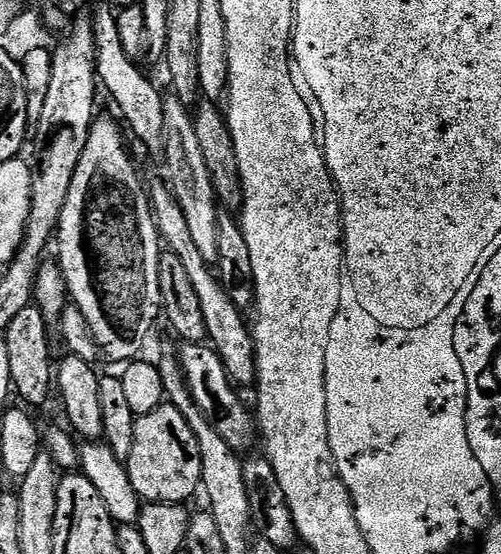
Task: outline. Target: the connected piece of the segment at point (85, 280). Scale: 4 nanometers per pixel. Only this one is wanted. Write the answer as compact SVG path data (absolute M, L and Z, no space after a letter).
M98 116L90 125L88 144L84 144L80 164L76 164L76 176L72 176L72 188L68 188L68 200L64 200L58 221L56 262L62 267L69 301L80 308L101 357L126 364L141 355L138 353L163 309L158 279L160 239L147 187L144 182L142 186L142 178L126 151L126 142L122 139L123 127L115 122Z

